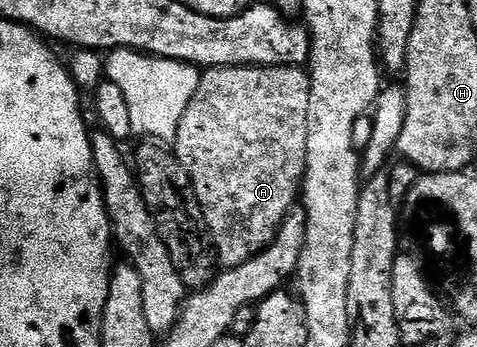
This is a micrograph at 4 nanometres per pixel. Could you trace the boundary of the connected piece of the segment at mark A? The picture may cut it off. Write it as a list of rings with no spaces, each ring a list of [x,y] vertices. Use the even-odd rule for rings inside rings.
[[[218,66],[208,68],[200,75],[200,83],[182,114],[178,132],[174,139],[176,159],[186,168],[198,196],[198,204],[204,213],[207,237],[214,247],[219,265],[224,268],[241,266],[256,254],[261,254],[276,238],[276,233],[284,225],[284,219],[292,213],[302,194],[304,173],[306,172],[306,140],[308,139],[308,113],[310,112],[310,88],[312,79],[307,69],[298,66]]]

